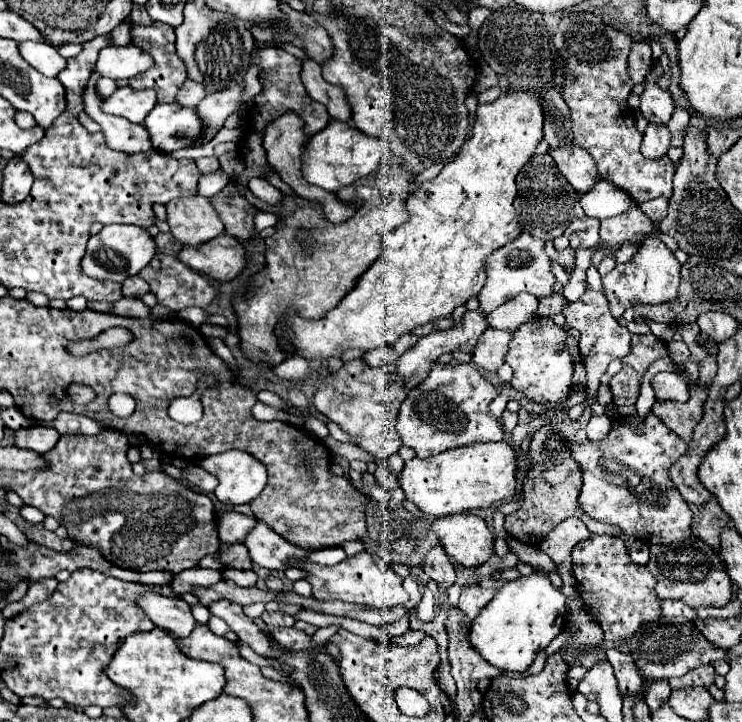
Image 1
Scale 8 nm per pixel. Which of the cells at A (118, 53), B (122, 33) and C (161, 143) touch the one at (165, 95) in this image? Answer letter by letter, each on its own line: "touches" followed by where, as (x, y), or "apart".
A: touches (147, 54)
B: touches (129, 32)
C: touches (165, 102)

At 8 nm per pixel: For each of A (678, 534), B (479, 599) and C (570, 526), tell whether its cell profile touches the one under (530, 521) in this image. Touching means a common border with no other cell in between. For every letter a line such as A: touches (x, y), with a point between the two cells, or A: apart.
A: touches (579, 493)
B: apart
C: touches (563, 520)

